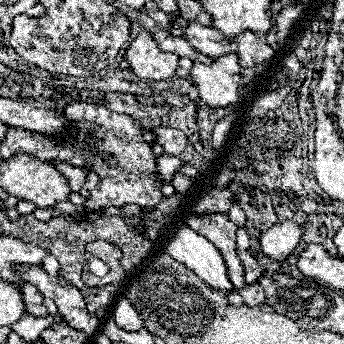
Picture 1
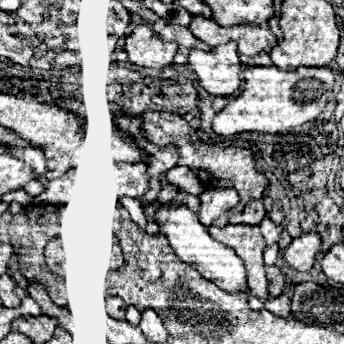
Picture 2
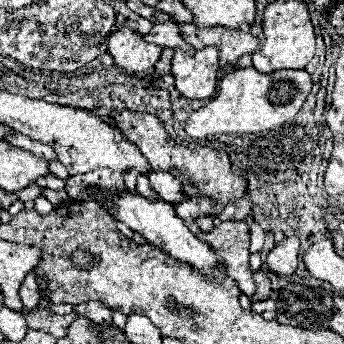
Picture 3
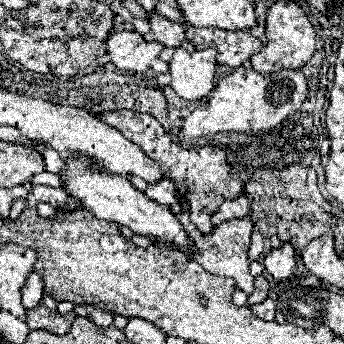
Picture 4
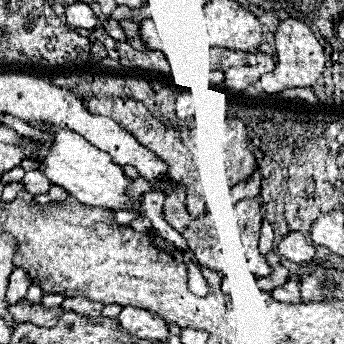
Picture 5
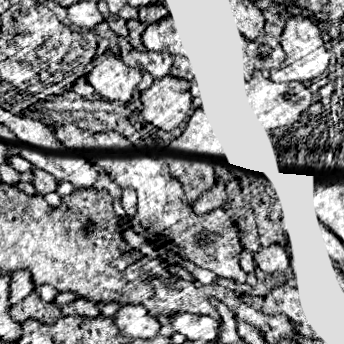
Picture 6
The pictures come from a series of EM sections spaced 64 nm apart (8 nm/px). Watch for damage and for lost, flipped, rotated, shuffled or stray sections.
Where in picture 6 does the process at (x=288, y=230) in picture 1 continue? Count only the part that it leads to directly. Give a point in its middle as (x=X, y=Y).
(x=270, y=259)

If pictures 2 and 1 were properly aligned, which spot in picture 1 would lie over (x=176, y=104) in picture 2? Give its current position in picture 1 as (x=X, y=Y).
(x=172, y=118)

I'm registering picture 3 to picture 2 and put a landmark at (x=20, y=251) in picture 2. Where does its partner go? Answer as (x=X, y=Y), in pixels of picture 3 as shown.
(x=46, y=248)

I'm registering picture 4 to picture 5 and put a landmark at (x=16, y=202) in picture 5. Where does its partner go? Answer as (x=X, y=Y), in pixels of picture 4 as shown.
(x=26, y=218)

